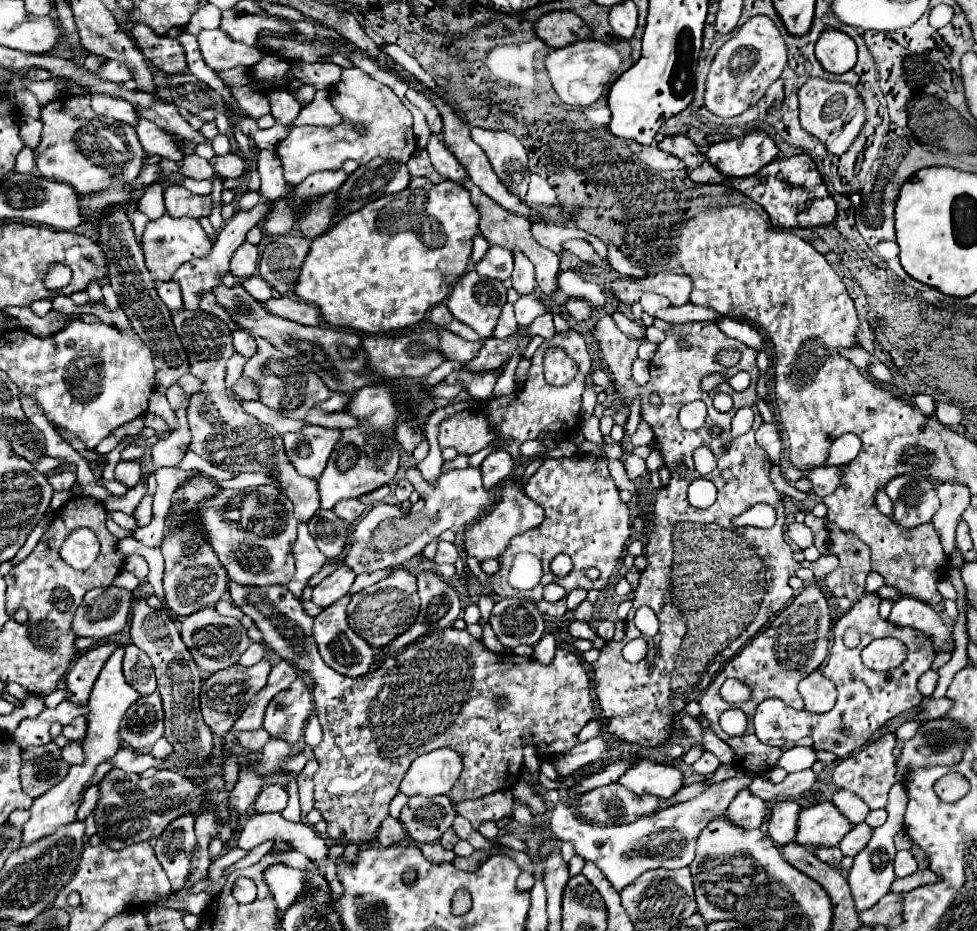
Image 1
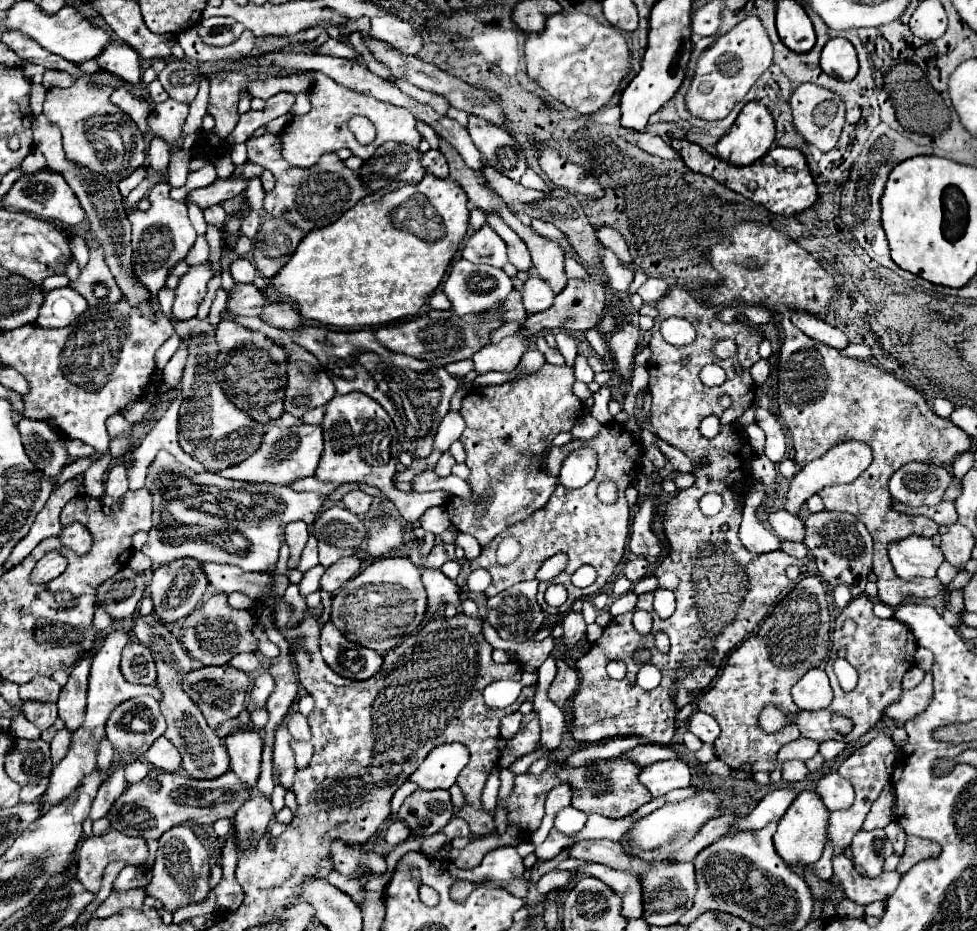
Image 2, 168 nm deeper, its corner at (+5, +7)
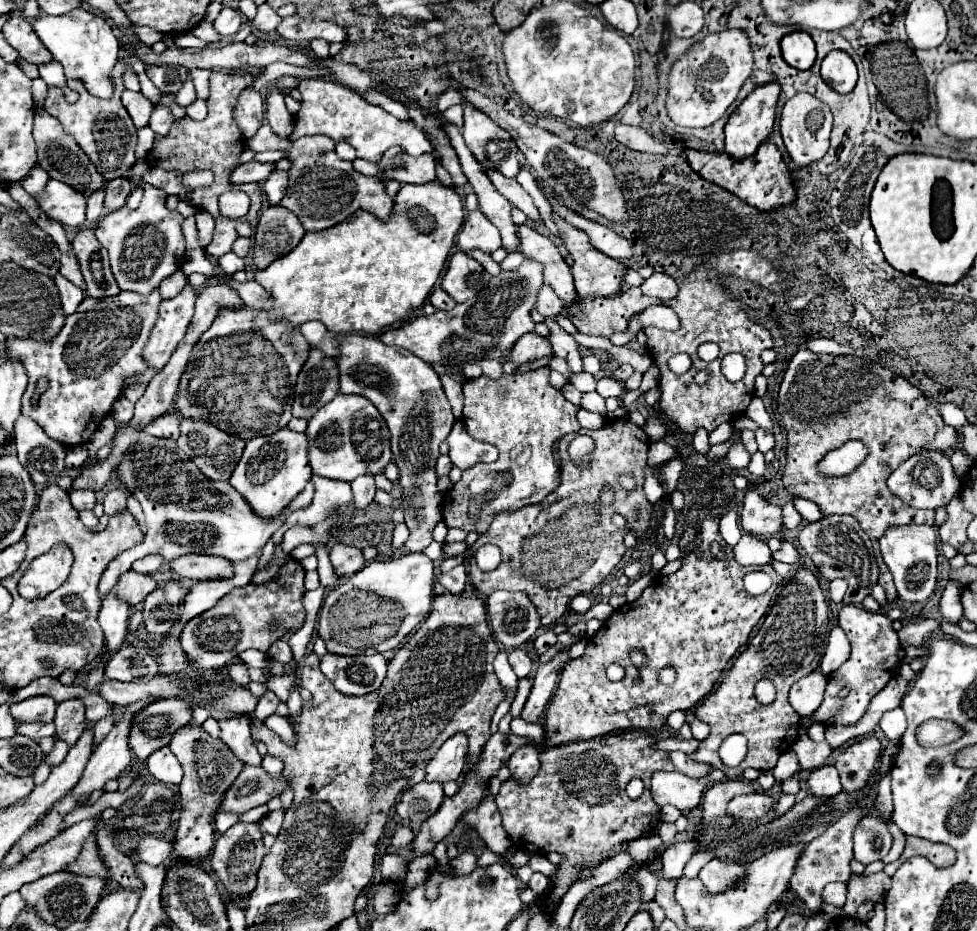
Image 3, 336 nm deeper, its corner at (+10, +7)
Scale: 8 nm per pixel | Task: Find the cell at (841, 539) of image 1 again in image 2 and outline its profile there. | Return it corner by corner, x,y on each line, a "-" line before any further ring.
823,511
811,513
805,519
805,545
811,549
817,569
823,575
823,581
831,587
847,585
853,597
859,597
867,585
867,573
871,571
871,557
873,557
873,541
865,525
849,513
839,511

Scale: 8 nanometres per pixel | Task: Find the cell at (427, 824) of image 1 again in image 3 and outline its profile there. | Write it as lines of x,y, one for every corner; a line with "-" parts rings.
420,781
402,793
400,803
396,805
396,813
400,815
402,821
410,825
420,825
438,811
442,801
444,801
444,791
440,783

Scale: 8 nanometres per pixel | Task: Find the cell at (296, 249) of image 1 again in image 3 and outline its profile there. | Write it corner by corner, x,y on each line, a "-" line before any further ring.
274,205
268,207
256,227
254,263
258,269
266,269
272,261
288,255
304,237
304,227
294,213

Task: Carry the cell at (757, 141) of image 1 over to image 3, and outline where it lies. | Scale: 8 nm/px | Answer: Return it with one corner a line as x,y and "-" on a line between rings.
776,81
766,83
756,87
740,105
738,109
730,115
724,133
726,133
726,153
734,155
736,159
744,159
744,157
752,157
756,153
756,149
768,139
768,135
772,133
772,125
774,125
774,113
776,113
776,103
778,103
778,95
780,95
780,85

